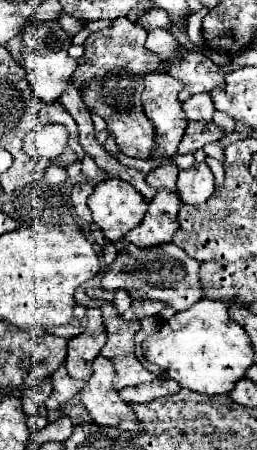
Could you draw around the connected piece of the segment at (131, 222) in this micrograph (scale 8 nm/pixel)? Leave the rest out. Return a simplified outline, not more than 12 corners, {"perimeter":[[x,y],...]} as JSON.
{"perimeter":[[126,180],[96,184],[88,208],[102,234],[118,242],[148,206]]}

